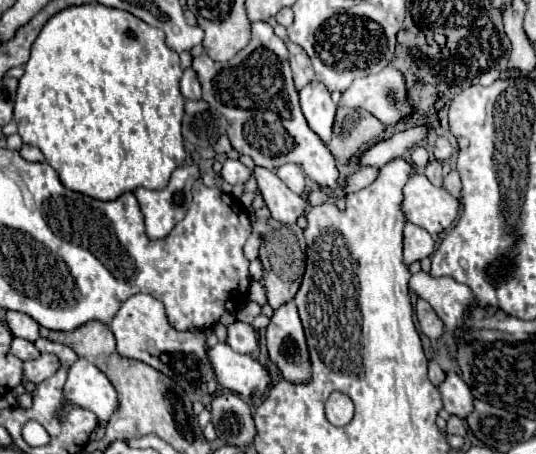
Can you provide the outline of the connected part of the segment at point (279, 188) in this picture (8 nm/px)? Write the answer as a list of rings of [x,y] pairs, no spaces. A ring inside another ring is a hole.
[[[256,168],[254,178],[262,192],[262,198],[272,212],[272,218],[282,224],[292,224],[308,210],[308,200],[304,194],[294,194],[274,172],[266,168]]]

